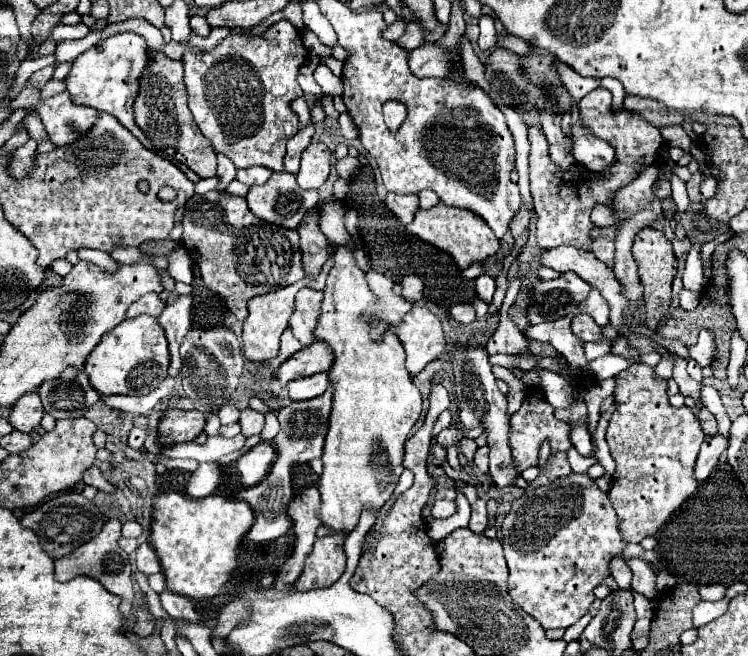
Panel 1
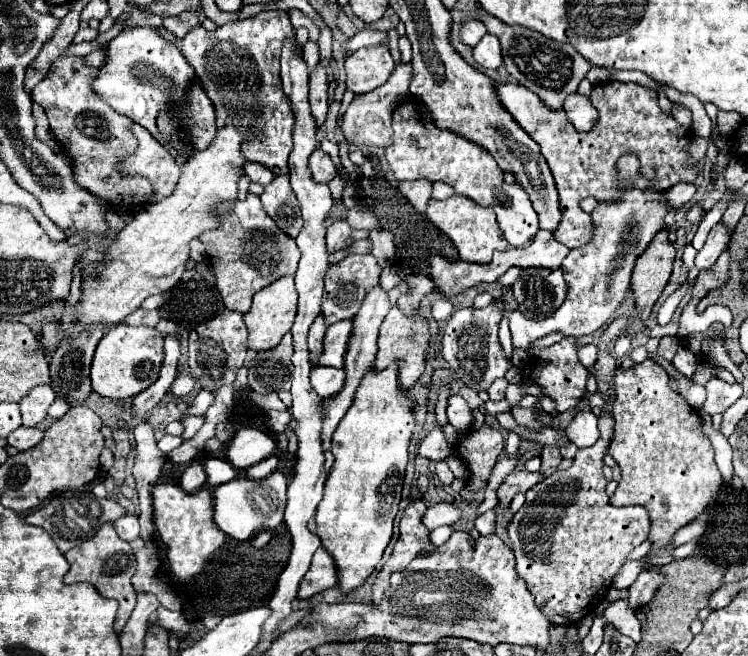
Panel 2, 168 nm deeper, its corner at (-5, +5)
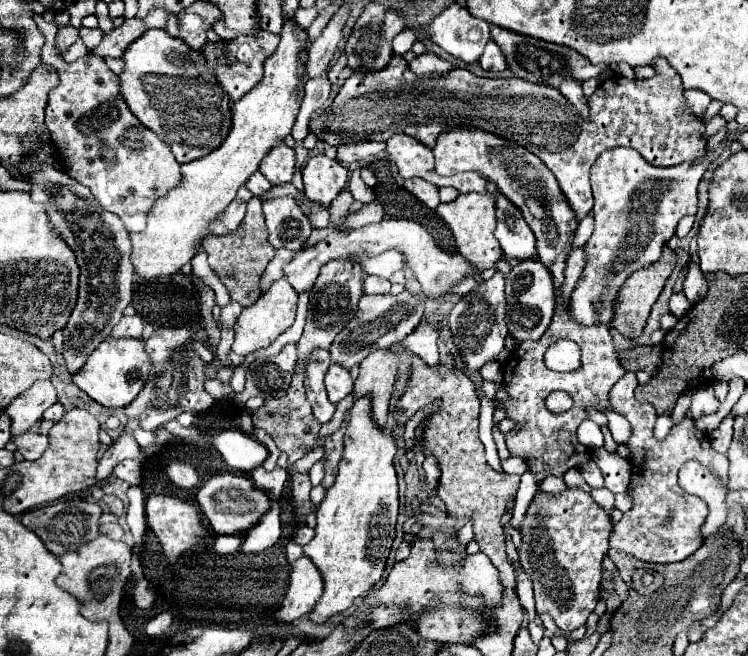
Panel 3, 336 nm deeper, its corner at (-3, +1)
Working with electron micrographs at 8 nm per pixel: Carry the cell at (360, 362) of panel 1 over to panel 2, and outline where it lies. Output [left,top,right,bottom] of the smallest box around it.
[315,359,415,593]

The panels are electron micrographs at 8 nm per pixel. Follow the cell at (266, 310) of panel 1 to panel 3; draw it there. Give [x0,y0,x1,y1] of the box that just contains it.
[233,279,297,357]

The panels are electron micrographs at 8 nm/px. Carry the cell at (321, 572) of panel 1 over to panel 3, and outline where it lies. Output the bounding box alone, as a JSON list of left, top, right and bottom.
[273,557,323,623]

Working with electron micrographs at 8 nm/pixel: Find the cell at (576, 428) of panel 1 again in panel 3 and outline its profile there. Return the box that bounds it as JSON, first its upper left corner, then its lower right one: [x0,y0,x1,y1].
[577,421,605,449]

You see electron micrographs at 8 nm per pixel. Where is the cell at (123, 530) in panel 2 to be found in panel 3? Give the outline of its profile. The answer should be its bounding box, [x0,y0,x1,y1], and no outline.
[99,523,125,539]

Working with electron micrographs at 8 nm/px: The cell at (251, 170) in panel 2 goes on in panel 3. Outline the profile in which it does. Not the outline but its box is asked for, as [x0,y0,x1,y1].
[245,173,271,197]

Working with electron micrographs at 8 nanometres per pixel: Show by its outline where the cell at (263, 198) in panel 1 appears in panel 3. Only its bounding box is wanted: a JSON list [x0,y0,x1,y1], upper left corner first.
[263,197,311,251]

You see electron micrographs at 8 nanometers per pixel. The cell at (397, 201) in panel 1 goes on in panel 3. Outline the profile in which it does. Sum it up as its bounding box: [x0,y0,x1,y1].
[403,179,439,209]

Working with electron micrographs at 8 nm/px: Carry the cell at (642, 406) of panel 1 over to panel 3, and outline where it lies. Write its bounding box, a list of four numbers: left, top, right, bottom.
[609,371,729,563]

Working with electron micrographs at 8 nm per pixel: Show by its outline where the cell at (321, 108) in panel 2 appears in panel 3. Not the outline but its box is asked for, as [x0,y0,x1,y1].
[307,5,349,77]

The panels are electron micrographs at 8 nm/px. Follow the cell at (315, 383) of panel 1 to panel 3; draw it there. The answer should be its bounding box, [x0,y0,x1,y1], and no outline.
[325,363,353,403]

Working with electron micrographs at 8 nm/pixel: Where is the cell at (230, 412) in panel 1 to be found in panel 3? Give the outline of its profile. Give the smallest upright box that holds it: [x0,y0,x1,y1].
[219,331,233,368]

